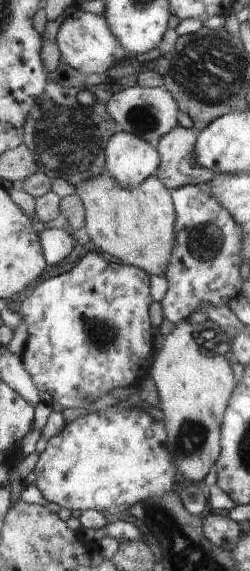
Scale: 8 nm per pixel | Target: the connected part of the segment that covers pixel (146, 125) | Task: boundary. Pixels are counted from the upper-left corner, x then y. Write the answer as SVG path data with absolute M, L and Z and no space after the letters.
M135 83L113 95L112 99L108 101L107 108L118 123L120 130L137 134L154 146L159 143L161 137L171 132L178 124L179 106L172 94L164 87L145 88Z

